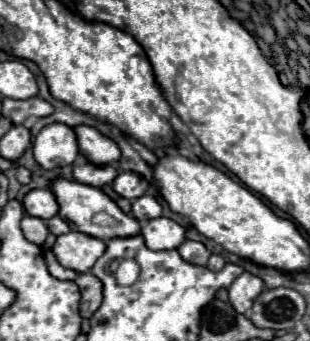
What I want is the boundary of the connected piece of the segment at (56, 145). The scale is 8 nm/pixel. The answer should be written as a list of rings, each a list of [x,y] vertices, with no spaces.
[[[65,124],[45,126],[33,142],[33,154],[43,168],[59,168],[73,164],[79,154],[73,128]]]

